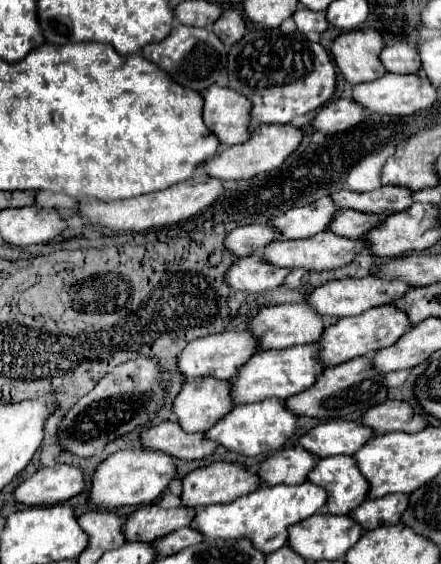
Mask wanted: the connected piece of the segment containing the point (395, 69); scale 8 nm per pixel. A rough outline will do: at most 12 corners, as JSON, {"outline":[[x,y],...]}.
{"outline":[[413,43],[385,47],[381,63],[391,73],[417,73]]}

